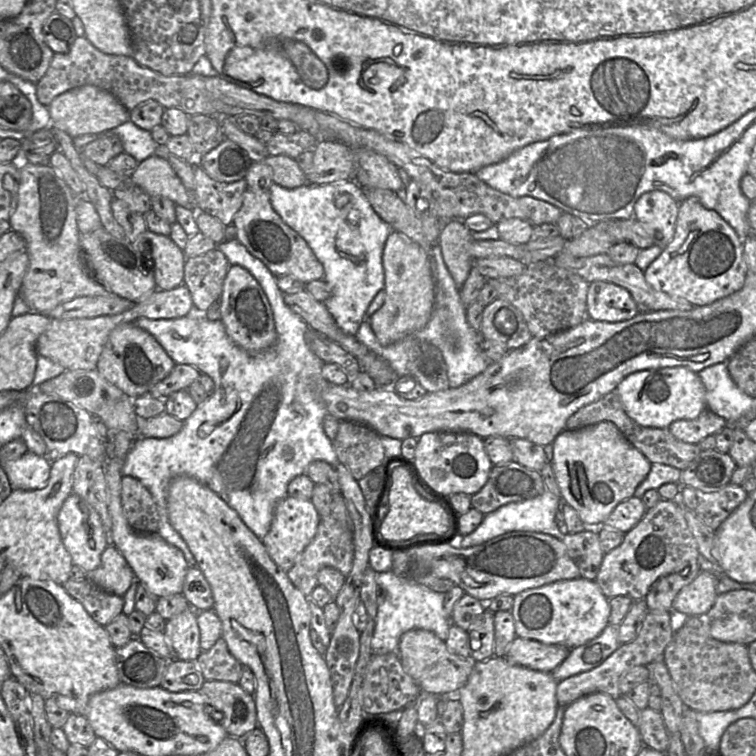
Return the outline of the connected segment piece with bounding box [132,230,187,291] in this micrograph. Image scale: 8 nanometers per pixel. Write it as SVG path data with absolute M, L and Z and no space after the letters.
M146 230L135 242L144 266L153 271L159 290L172 290L184 283L186 256L170 238Z

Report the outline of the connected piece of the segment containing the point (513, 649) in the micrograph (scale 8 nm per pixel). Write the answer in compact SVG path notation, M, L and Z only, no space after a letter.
M517 636L510 644L505 658L515 665L551 673L569 653L570 649L565 646L544 644Z

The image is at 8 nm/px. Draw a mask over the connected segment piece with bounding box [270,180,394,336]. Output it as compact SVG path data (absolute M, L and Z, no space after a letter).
M354 180L306 183L294 189L273 183L270 198L276 213L307 242L323 265L323 279L331 291L324 305L340 329L355 336L369 304L384 289L382 255L386 240L394 230L378 216L364 189Z

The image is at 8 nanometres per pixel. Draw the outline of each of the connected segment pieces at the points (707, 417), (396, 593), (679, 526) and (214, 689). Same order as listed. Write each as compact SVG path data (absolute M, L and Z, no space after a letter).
M706 409L697 418L677 420L668 429L677 439L691 444L699 444L709 435L717 434L727 427L726 420L716 413Z
M376 572L377 615L371 639L373 654L397 653L401 636L412 629L423 629L433 632L438 638L446 641L450 618L444 611L445 593L435 592L414 582L411 578L399 577L394 572Z
M660 499L657 504L647 509L638 524L624 535L623 542L605 553L595 582L607 598L627 596L631 599L644 599L652 584L660 577L677 573L689 566L690 561L699 559L697 542L685 519L685 507L678 500Z
M205 681L199 692L210 700L207 708L210 716L229 736L243 739L258 726L254 697L238 684Z

